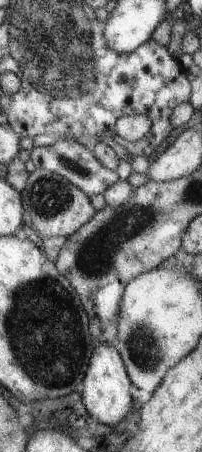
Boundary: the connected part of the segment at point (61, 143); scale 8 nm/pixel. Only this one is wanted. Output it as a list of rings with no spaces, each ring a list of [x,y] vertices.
[[[59,138],[51,146],[32,148],[30,160],[36,169],[44,169],[64,177],[71,185],[75,185],[87,196],[103,193],[109,186],[119,181],[116,170],[105,169],[87,148],[70,138]]]

